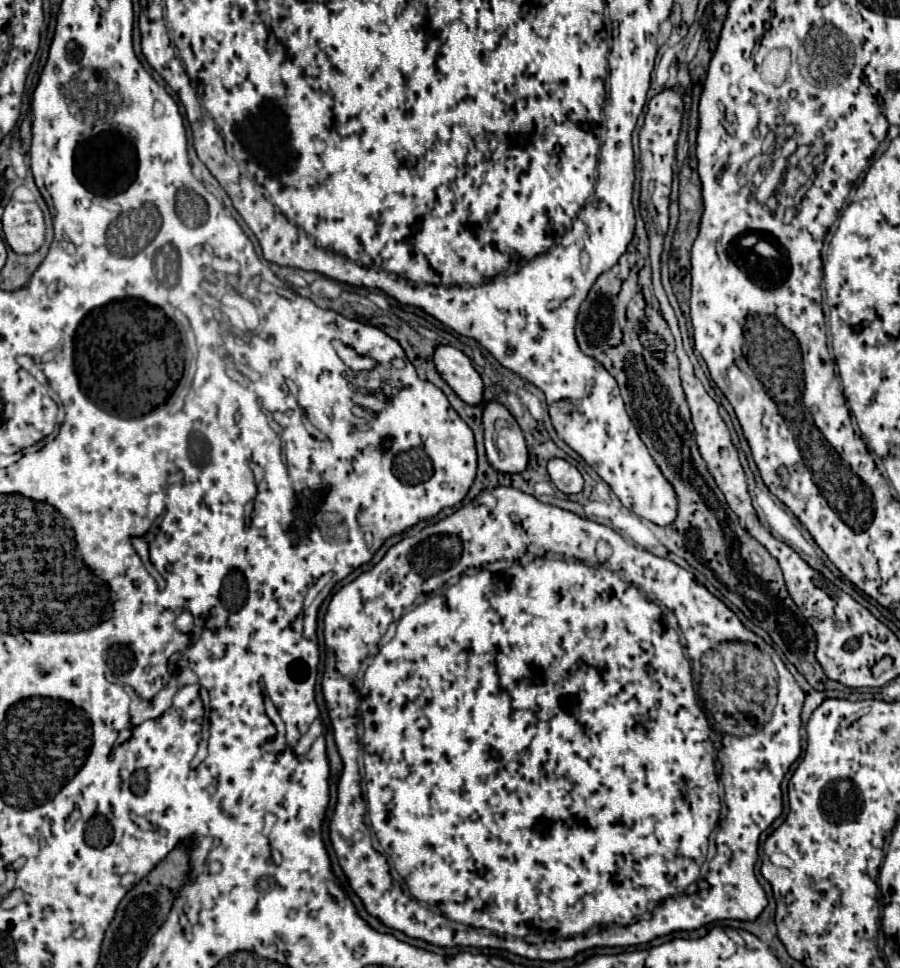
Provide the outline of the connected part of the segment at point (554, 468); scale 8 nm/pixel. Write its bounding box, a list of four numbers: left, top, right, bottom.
[548,459,584,495]

